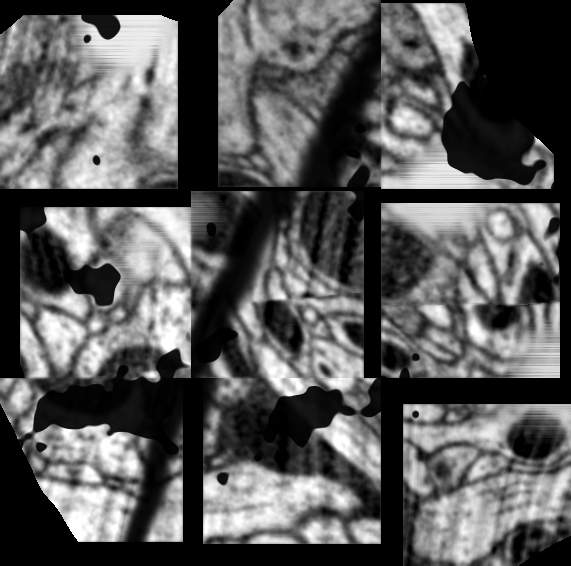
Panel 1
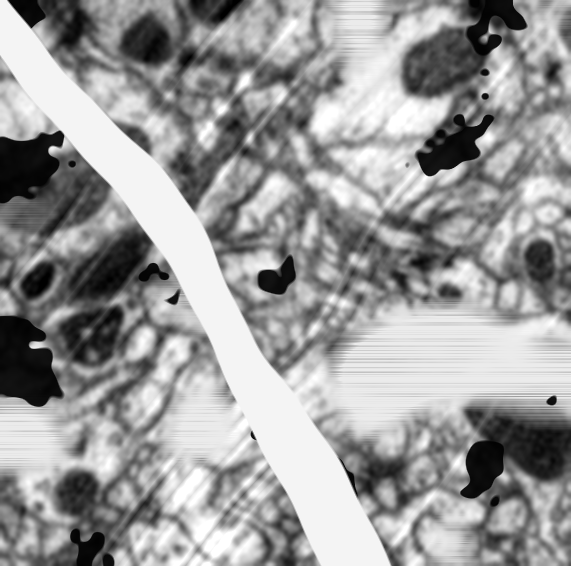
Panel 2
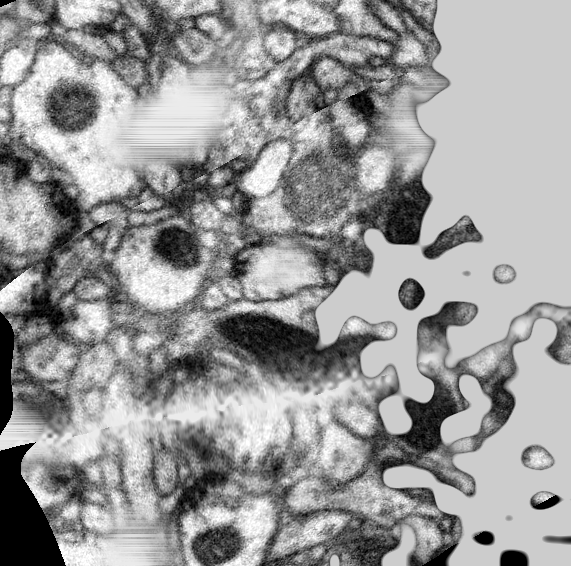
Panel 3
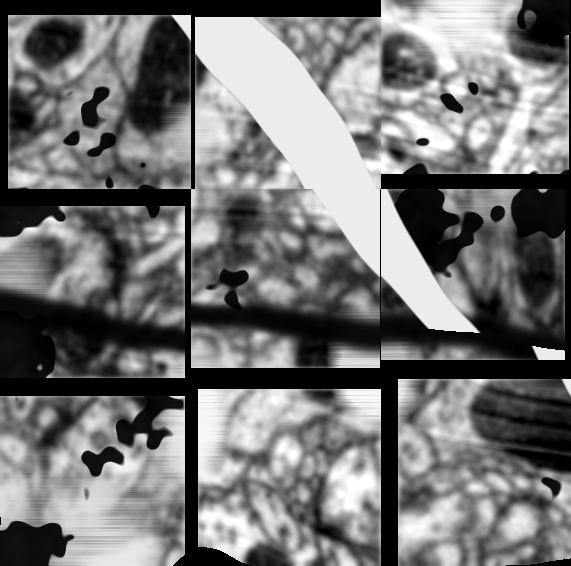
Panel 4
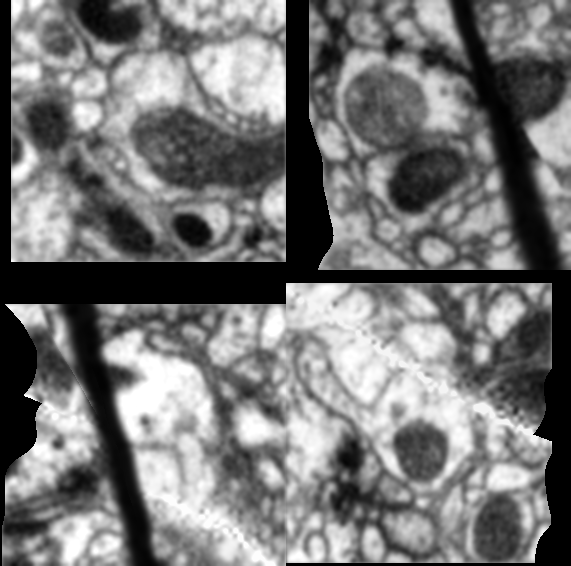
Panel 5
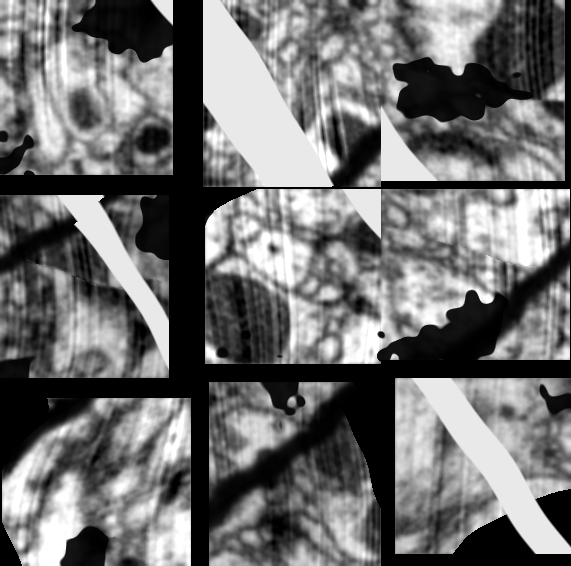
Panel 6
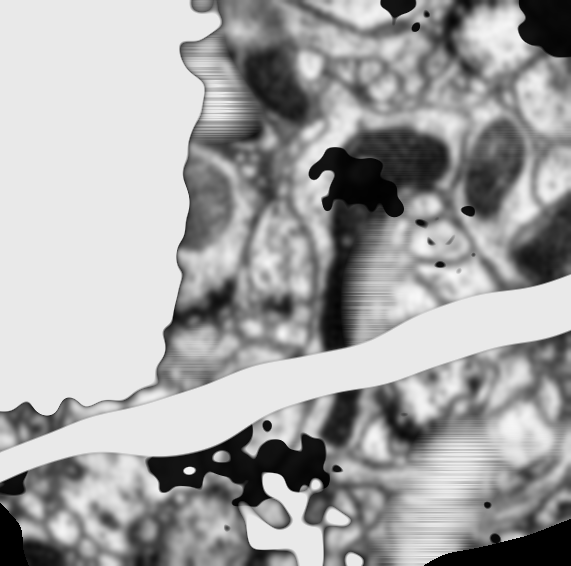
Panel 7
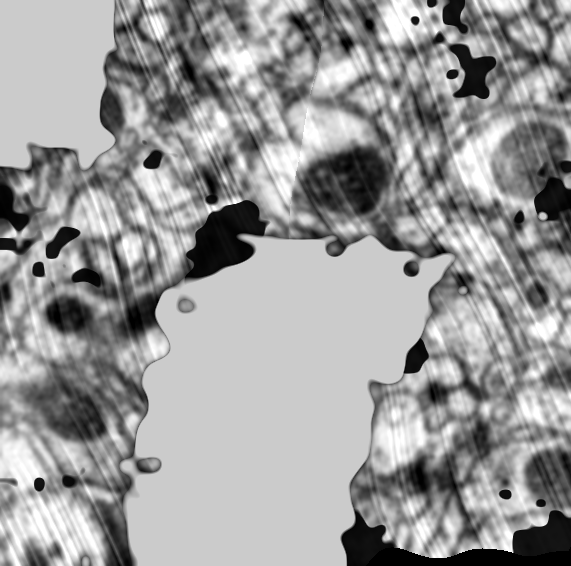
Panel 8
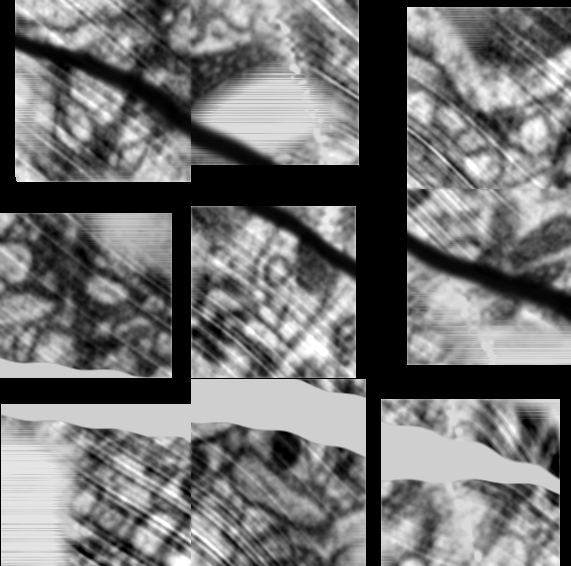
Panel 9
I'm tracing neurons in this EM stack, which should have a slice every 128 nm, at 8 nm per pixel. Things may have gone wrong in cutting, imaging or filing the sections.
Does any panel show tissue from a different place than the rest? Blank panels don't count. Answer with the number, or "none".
1

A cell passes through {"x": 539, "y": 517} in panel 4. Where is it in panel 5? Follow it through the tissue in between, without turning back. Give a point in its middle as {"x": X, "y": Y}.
{"x": 430, "y": 250}

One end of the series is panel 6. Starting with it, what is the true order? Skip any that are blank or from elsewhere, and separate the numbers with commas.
6, 4, 2, 5, 8, 3, 7, 9

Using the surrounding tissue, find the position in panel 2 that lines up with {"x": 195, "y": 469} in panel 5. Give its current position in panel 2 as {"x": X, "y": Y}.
{"x": 346, "y": 167}

